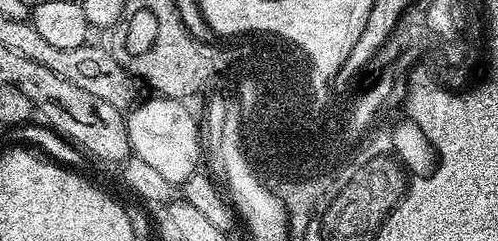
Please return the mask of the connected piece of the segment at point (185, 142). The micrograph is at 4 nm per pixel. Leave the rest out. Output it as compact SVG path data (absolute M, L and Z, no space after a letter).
M160 95L150 96L150 101L142 100L141 109L133 107L128 110L127 124L129 127L129 147L132 156L143 159L150 167L155 167L164 179L171 184L180 186L198 172L203 155L203 133L197 130L197 121L189 114L188 104L172 97Z

